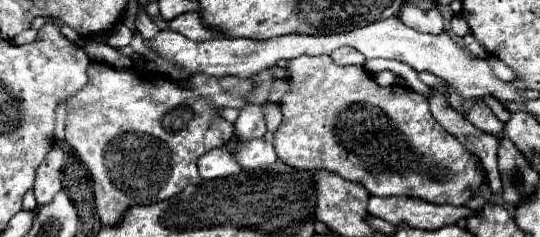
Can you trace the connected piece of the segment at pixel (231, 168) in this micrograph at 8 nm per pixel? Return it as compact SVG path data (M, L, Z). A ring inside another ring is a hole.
M211 150L197 160L201 178L227 178L241 172L241 166L233 162L233 154L225 154L225 150Z

